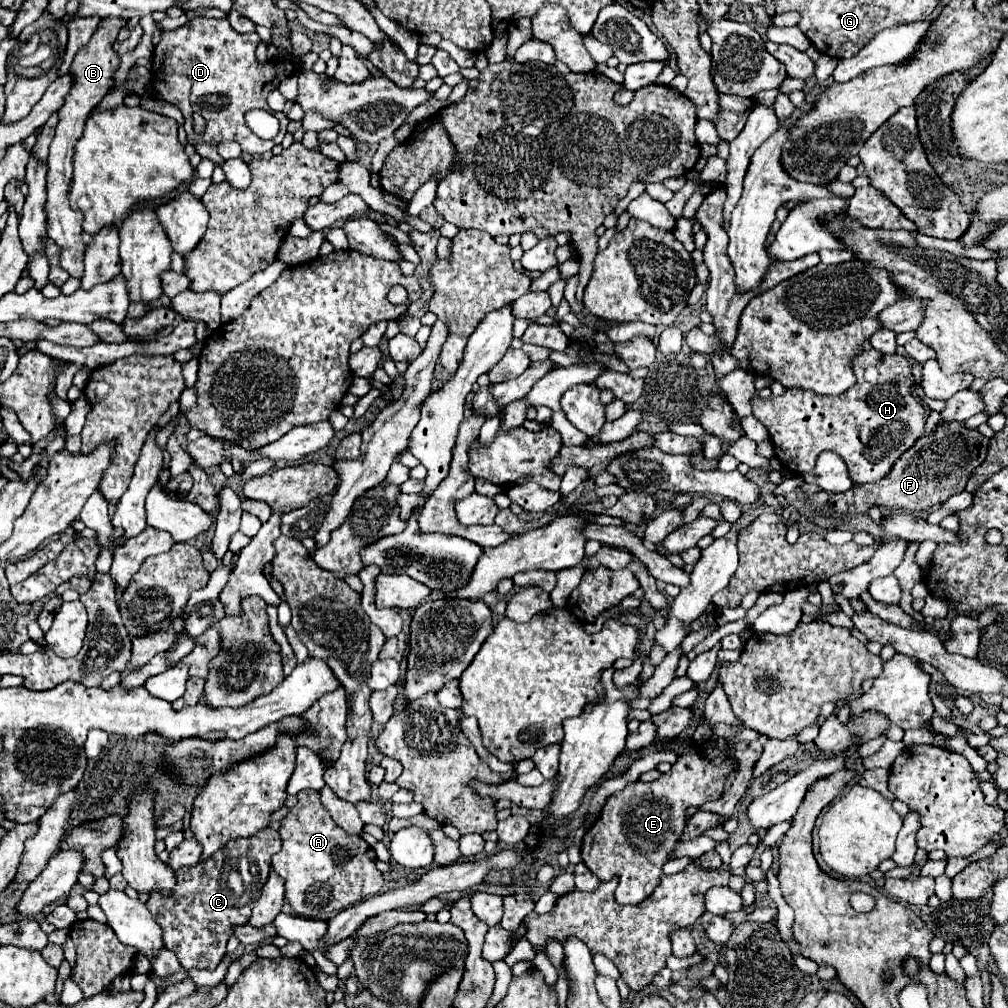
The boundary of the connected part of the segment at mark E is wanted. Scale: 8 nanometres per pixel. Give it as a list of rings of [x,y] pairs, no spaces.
[[[692,744],[690,748],[684,750],[682,756],[678,756],[678,760],[672,764],[672,770],[662,774],[658,780],[654,780],[654,782],[636,780],[636,782],[626,784],[626,788],[622,792],[616,792],[606,800],[602,814],[586,830],[586,834],[582,838],[582,862],[602,882],[606,882],[614,876],[620,878],[618,888],[616,888],[616,900],[620,904],[638,904],[654,892],[654,886],[658,886],[660,876],[662,876],[662,864],[668,860],[670,850],[680,840],[680,834],[684,830],[686,808],[688,806],[700,806],[702,802],[718,800],[724,794],[724,782],[726,782],[728,774],[738,768],[738,760],[734,760],[734,764],[728,762],[728,758],[730,758],[728,748],[726,748],[726,758],[720,766],[714,766],[712,762],[708,762],[702,756],[704,756],[702,748]]]

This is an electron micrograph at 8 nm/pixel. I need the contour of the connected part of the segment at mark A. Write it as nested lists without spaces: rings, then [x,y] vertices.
[[[302,790],[296,806],[280,822],[282,850],[274,854],[272,868],[286,880],[286,900],[294,914],[314,920],[330,920],[340,910],[378,894],[384,876],[376,870],[376,854],[358,834],[348,834],[334,824],[320,804],[316,790]]]

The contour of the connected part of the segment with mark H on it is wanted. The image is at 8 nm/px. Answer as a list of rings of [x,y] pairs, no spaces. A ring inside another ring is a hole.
[[[862,350],[850,362],[856,384],[838,396],[818,396],[812,390],[786,388],[782,396],[752,400],[754,416],[766,426],[774,444],[774,456],[792,474],[814,470],[820,452],[836,452],[848,466],[854,484],[878,482],[894,462],[924,434],[930,408],[914,394],[910,362],[900,354]]]

